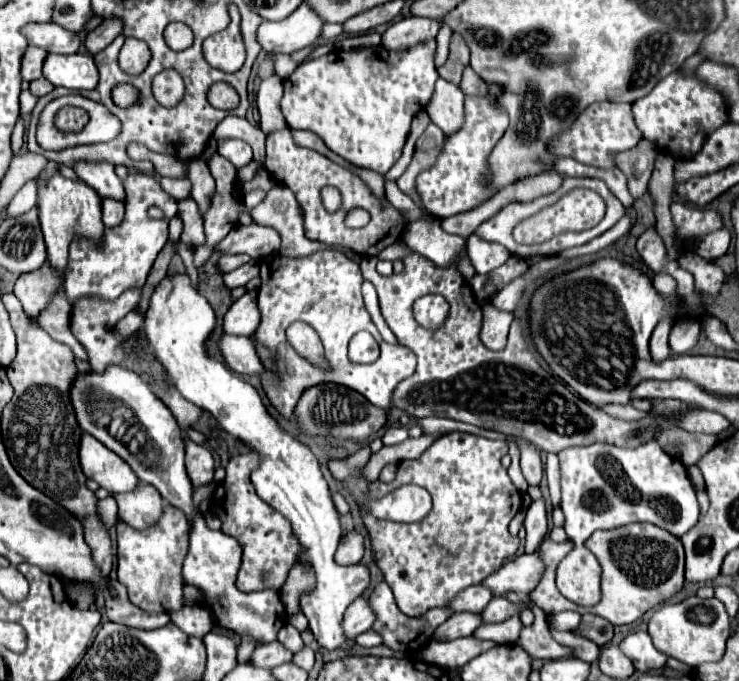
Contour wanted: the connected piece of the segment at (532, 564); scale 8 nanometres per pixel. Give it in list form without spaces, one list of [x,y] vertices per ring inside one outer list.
[[[521,554],[513,562],[503,564],[497,572],[487,576],[481,586],[489,588],[493,596],[505,596],[507,592],[529,594],[541,580],[543,564],[537,554]]]

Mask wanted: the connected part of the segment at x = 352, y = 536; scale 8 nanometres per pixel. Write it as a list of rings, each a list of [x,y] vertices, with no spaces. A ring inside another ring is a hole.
[[[353,530],[339,540],[335,562],[341,566],[349,566],[349,564],[359,564],[361,558],[363,558],[363,536]]]

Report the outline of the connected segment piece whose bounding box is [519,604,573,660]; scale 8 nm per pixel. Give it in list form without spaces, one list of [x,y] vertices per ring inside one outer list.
[[[533,604],[531,608],[535,612],[535,622],[529,628],[521,630],[519,636],[519,646],[525,648],[531,658],[543,658],[543,660],[555,660],[555,658],[565,658],[573,656],[573,648],[563,646],[555,642],[545,626],[545,612]]]

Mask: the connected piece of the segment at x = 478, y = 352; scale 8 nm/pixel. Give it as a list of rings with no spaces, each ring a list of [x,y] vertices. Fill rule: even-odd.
[[[417,252],[403,262],[405,270],[401,274],[393,274],[389,278],[377,274],[375,264],[377,260],[363,258],[361,274],[377,288],[381,312],[397,342],[405,344],[417,354],[417,368],[413,376],[401,380],[391,394],[391,408],[403,410],[417,418],[441,416],[489,430],[499,430],[507,436],[529,440],[545,452],[559,452],[569,446],[593,442],[637,448],[639,444],[655,440],[659,430],[675,426],[675,414],[699,408],[691,402],[667,398],[651,402],[651,410],[641,420],[627,422],[611,418],[579,398],[561,380],[553,378],[553,374],[543,368],[541,356],[529,342],[529,334],[521,322],[511,324],[505,350],[493,352],[485,348],[479,340],[483,322],[481,306],[477,304],[469,282],[455,268],[439,268]],[[431,292],[443,294],[449,302],[445,324],[441,324],[439,330],[427,330],[413,318],[413,294]]]

